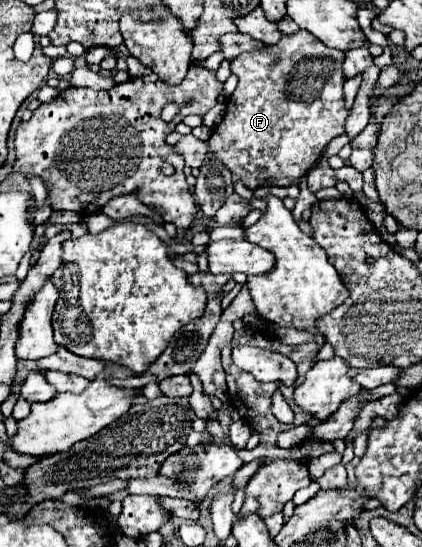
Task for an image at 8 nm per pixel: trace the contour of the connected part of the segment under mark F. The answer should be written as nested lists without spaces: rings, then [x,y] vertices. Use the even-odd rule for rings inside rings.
[[[306,30],[282,34],[280,42],[274,46],[264,46],[240,54],[230,64],[232,74],[238,76],[238,86],[226,104],[222,122],[216,126],[216,130],[206,142],[194,138],[192,134],[182,136],[172,146],[174,152],[182,154],[186,166],[200,168],[210,150],[216,154],[218,160],[226,164],[226,168],[230,168],[234,180],[242,180],[248,188],[264,186],[262,182],[266,178],[276,180],[278,186],[290,186],[298,182],[318,162],[330,140],[344,134],[344,122],[350,112],[344,106],[342,84],[346,78],[342,72],[342,60],[342,50],[322,44]]]

